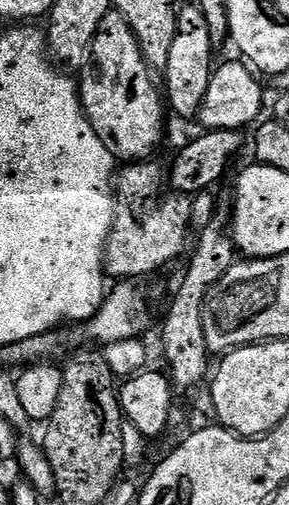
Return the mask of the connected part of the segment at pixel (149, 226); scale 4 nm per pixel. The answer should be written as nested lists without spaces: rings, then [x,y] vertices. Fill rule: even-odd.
[[[156,162],[125,163],[114,180],[116,213],[104,247],[104,271],[116,282],[132,282],[135,276],[148,276],[166,267],[171,260],[183,257],[190,244],[192,200],[187,195],[164,196],[148,212],[148,200],[154,199],[166,184],[165,169],[163,172],[152,163]]]

